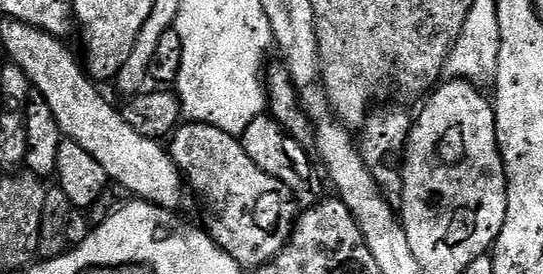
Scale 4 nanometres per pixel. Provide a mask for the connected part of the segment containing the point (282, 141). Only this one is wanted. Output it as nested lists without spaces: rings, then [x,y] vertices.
[[[269,115],[252,119],[252,123],[248,123],[248,127],[240,134],[244,151],[248,151],[248,159],[252,159],[252,163],[256,163],[260,171],[272,175],[272,179],[280,179],[280,183],[284,183],[284,187],[292,191],[299,206],[309,207],[323,200],[322,181],[318,178],[305,147],[294,137],[297,136],[291,130],[285,129],[280,122]]]

